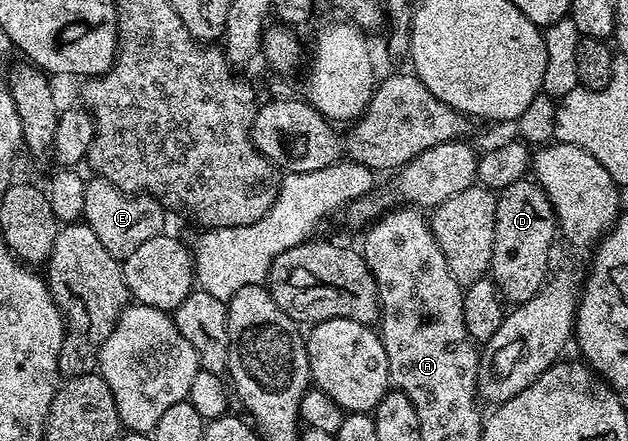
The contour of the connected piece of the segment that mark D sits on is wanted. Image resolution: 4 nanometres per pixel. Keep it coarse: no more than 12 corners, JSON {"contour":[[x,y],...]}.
{"contour":[[523,176],[497,194],[489,274],[502,303],[541,291],[558,238],[547,192]]}

